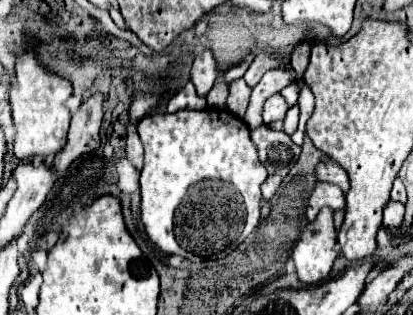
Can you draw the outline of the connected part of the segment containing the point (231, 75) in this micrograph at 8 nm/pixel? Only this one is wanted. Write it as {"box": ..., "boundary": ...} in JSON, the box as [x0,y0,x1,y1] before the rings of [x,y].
{"box":[225,53,255,81],"boundary":[[[249,53],[249,57],[245,57],[239,65],[235,65],[235,67],[231,67],[227,73],[225,73],[225,81],[235,81],[235,79],[239,79],[239,77],[243,77],[245,75],[245,71],[247,71],[247,67],[251,65],[251,61],[255,59],[255,53]]]}

